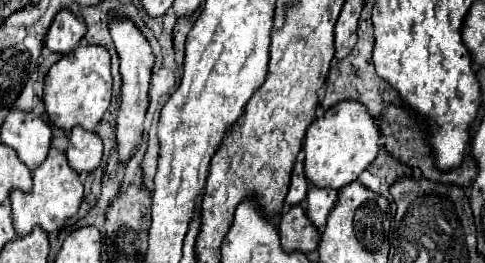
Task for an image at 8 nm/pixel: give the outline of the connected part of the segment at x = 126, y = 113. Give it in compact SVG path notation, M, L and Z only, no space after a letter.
M128 16L112 18L108 28L120 58L122 88L120 88L120 110L116 116L116 144L118 144L118 160L126 164L140 150L144 140L144 118L148 110L148 88L150 88L150 76L154 68L154 52L146 36L138 30L138 26Z

